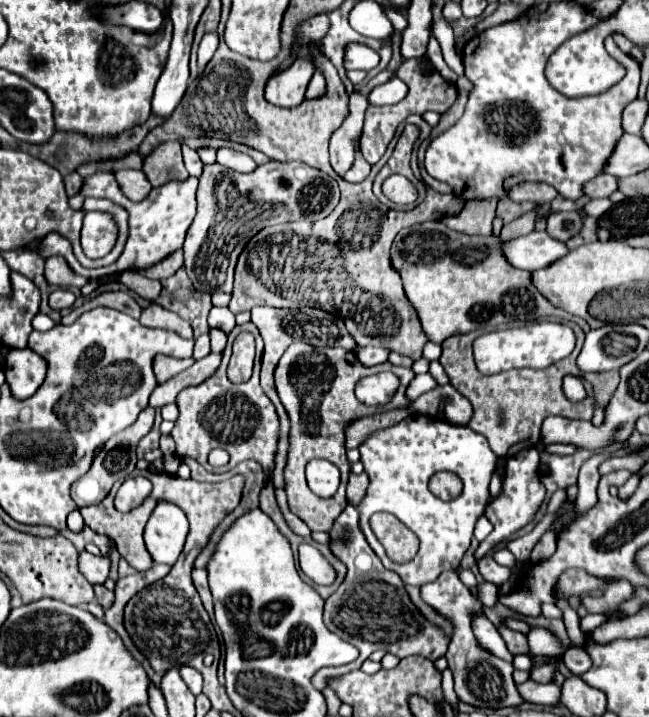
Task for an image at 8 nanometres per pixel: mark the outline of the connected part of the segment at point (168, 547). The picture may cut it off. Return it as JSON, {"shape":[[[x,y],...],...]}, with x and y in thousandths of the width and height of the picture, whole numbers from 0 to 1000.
{"shape":[[[243,696],[222,741],[222,755],[234,780],[240,785],[268,788],[280,771],[290,735],[290,721],[274,704]]]}

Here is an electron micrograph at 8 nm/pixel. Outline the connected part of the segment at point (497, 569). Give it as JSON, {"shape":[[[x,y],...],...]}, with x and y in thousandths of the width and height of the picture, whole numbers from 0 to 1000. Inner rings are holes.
{"shape":[[[746,774],[746,777],[737,782],[737,794],[740,794],[743,805],[746,805],[752,813],[764,816],[764,819],[773,816],[773,813],[780,813],[783,805],[786,805],[786,794],[767,788],[755,774]]]}

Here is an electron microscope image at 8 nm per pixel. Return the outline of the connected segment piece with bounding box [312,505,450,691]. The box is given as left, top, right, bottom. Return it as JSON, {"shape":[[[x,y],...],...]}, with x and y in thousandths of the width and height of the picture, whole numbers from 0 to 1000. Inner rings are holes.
{"shape":[[[536,704],[524,724],[518,724],[518,735],[508,741],[512,757],[508,766],[515,774],[533,785],[536,802],[533,810],[521,819],[521,824],[502,838],[499,847],[499,869],[502,874],[518,883],[530,886],[530,894],[542,897],[555,905],[555,916],[536,927],[527,930],[499,930],[493,933],[481,953],[487,961],[502,961],[505,950],[515,944],[527,944],[539,936],[549,936],[558,930],[558,925],[570,916],[570,911],[592,905],[616,919],[632,914],[650,914],[663,922],[681,916],[687,911],[693,886],[687,886],[678,874],[663,869],[632,838],[632,830],[622,821],[619,808],[607,799],[589,791],[586,780],[579,780],[579,771],[567,763],[555,732],[552,732],[552,713],[545,704]]]}

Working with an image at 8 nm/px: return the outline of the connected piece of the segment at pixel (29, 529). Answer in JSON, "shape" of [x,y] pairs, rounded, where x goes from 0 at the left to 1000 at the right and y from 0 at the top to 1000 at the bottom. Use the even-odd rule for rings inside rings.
{"shape":[[[18,721],[6,724],[12,732],[18,732],[25,741],[34,741],[34,743],[46,743],[46,746],[55,746],[55,749],[83,749],[89,746],[86,738],[80,735],[68,735],[68,732],[31,732],[28,727],[22,727]]]}

